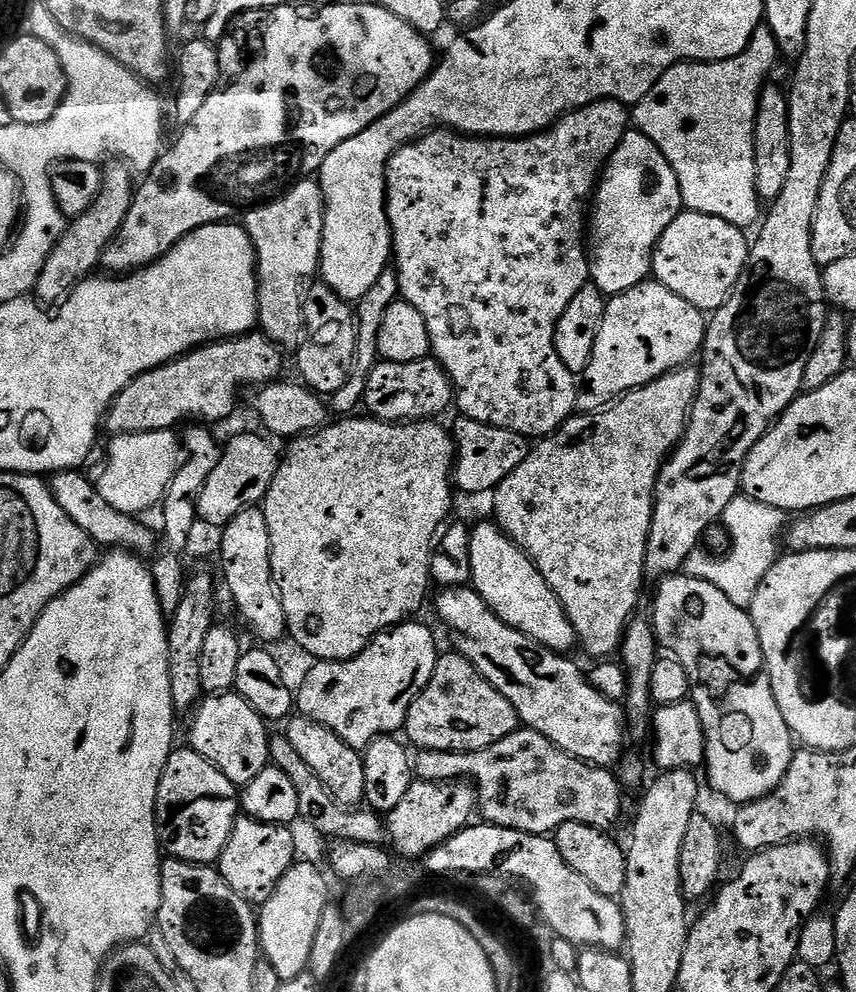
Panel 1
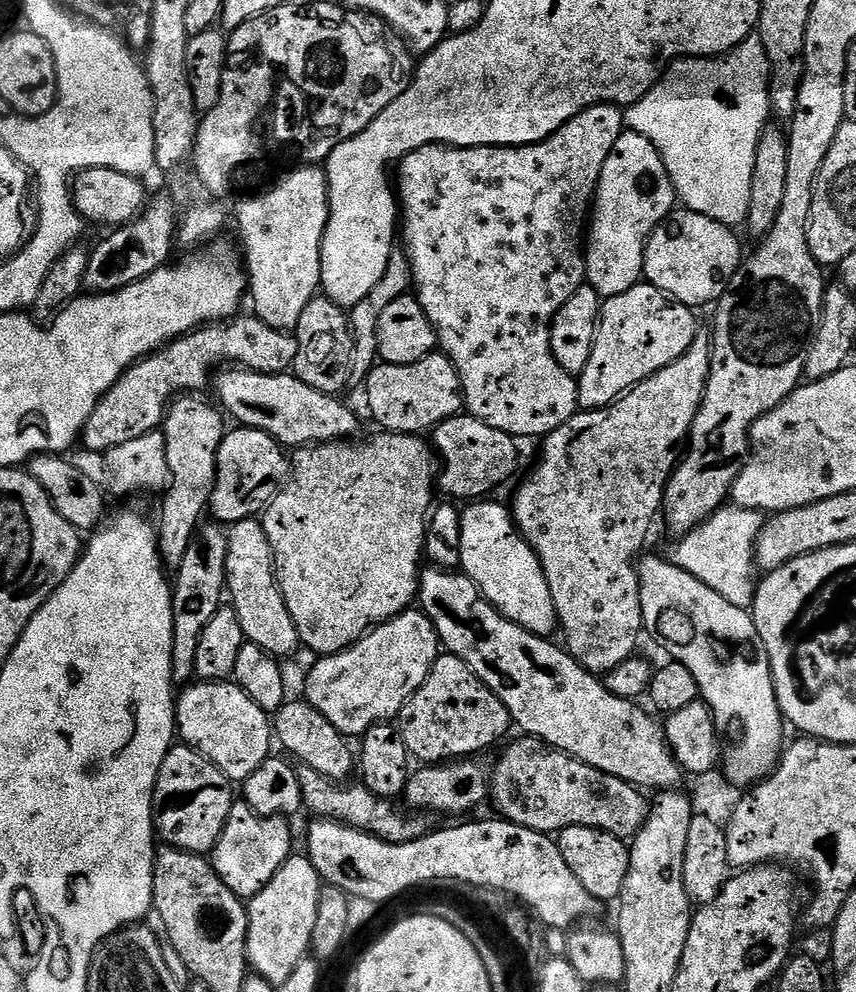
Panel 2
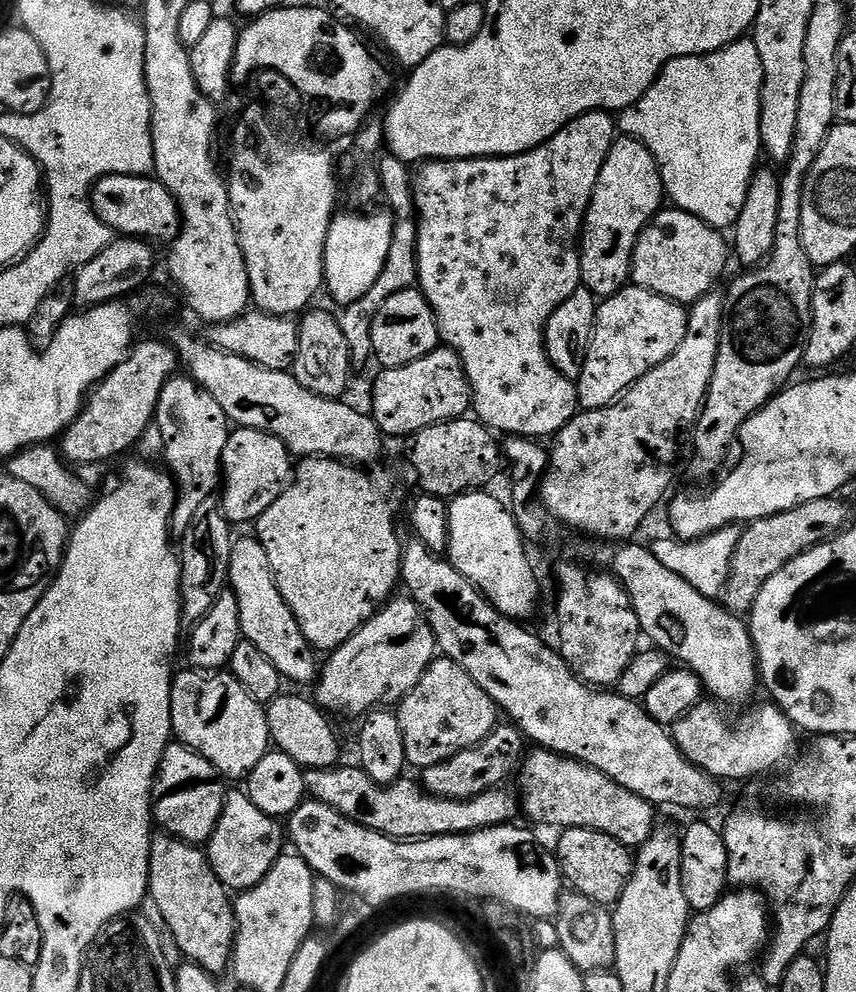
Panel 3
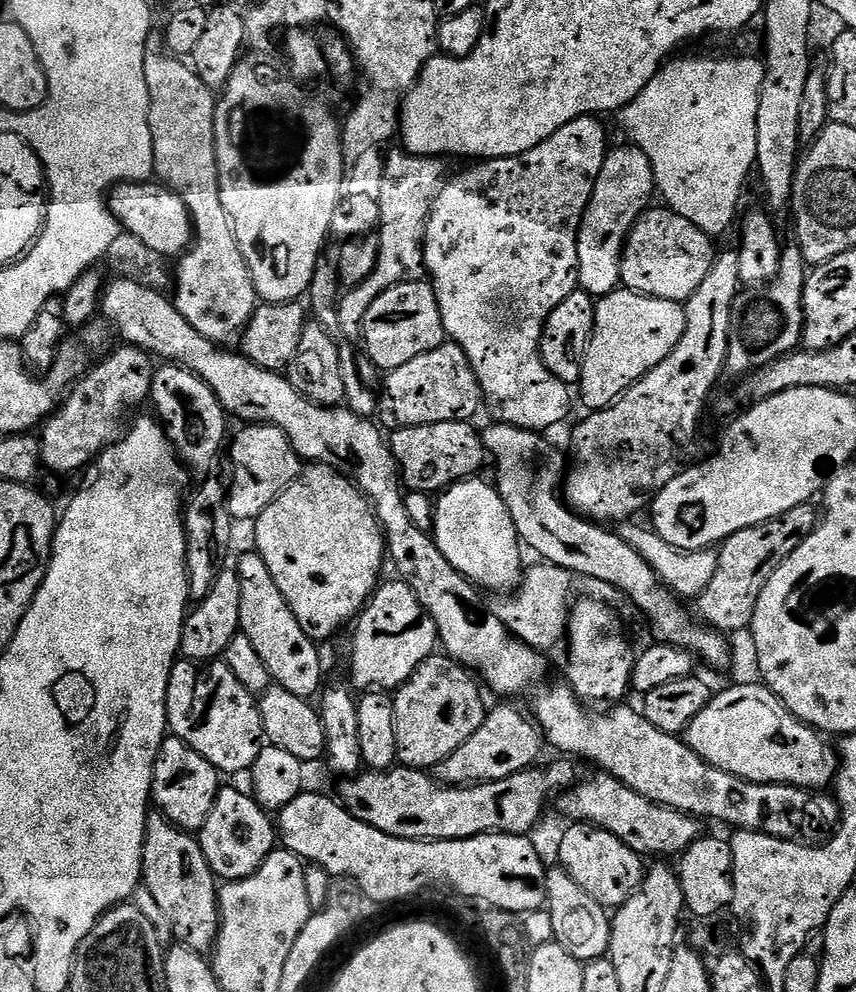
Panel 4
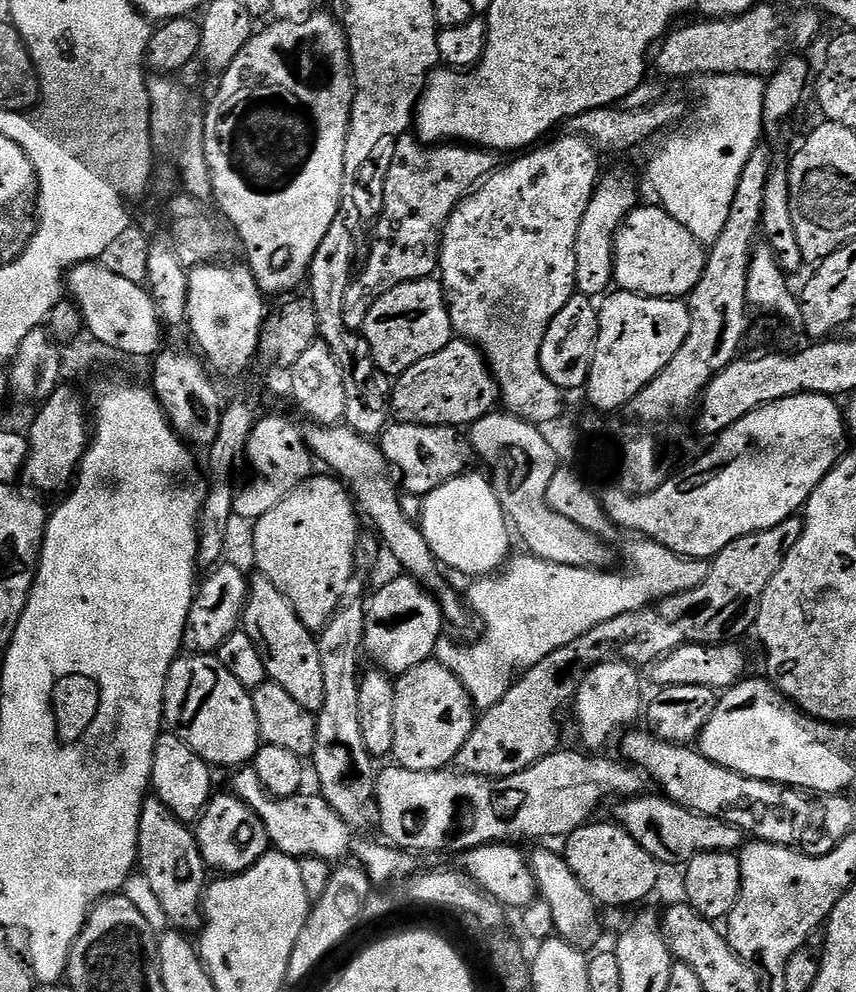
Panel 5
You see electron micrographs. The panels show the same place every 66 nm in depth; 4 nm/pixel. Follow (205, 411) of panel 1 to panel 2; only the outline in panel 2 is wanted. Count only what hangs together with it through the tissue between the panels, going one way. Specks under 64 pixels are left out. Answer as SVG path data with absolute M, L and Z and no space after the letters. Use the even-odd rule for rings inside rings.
M254 314L244 315L197 328L127 368L98 406L94 406L94 414L90 414L82 433L82 444L92 452L107 454L114 446L123 446L125 442L134 442L134 438L157 431L173 399L181 394L203 393L203 388L213 383L214 373L221 366L239 366L271 376L285 375L298 358L300 347L295 335L266 326L266 322Z

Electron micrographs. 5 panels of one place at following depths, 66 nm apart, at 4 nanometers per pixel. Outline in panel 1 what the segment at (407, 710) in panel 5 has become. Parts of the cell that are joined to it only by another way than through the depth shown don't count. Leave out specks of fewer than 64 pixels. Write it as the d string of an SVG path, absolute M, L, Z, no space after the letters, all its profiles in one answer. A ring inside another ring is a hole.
M455 650L437 655L430 682L414 698L402 732L413 749L425 752L477 752L502 742L521 727L518 714L469 660Z

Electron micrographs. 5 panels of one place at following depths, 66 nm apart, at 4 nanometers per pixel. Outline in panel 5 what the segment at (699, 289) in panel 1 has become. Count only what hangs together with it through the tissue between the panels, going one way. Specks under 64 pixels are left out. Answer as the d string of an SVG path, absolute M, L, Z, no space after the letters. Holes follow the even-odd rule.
M637 206L624 219L616 235L612 279L619 291L635 292L637 296L684 298L698 286L706 265L708 265L708 258L705 245L700 244L698 238L694 238L694 234L690 234L690 230L686 230L686 226L678 222L678 218L674 218L665 208L659 206L653 208Z

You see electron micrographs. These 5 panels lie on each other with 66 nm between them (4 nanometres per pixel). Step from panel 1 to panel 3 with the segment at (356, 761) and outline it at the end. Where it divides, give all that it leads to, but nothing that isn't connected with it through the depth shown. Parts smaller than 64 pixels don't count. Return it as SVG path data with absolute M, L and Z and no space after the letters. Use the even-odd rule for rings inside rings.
M281 694L266 705L268 735L279 751L290 754L305 770L335 768L341 763L340 740L332 729L329 717L319 704L304 696ZM309 700L309 701L308 701ZM328 719L328 720L327 720Z

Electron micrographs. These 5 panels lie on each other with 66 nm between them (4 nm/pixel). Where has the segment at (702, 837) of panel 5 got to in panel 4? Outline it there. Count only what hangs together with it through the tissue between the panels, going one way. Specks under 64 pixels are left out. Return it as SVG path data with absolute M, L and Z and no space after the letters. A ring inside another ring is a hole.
M595 775L589 780L581 779L561 795L565 796L560 800L560 808L569 816L569 821L591 824L593 828L601 828L614 834L641 858L676 858L695 840L700 839L702 824L697 817L667 808L665 804L655 804L650 798L638 794L613 776Z

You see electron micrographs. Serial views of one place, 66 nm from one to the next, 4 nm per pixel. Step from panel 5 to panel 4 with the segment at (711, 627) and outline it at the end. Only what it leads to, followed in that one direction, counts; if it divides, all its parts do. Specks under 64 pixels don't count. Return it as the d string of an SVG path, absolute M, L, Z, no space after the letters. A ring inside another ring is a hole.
M809 502L802 506L794 506L794 510L786 510L786 514L778 518L767 520L758 526L750 526L746 530L738 530L738 534L734 534L729 540L719 545L719 560L714 578L702 595L695 597L694 600L695 615L705 625L725 634L740 632L743 628L744 631L751 629L754 610L758 606L758 598L762 598L762 590L766 590L766 582L774 578L774 570L778 570L778 566L782 566L782 562L786 562L786 558L790 558L790 554L794 554L794 550L798 550L798 546L802 546L802 542L806 542L810 534L814 534L817 524L820 523L822 516L818 508L816 513L814 505L815 503ZM500 702L496 709L489 711L484 717L482 726L478 726L478 730L474 730L474 734L470 738L466 738L466 742L462 742L462 746L458 746L458 750L454 750L454 754L450 754L450 758L446 758L434 769L435 779L439 780L445 786L471 786L473 784L489 784L490 782L498 782L502 778L510 778L519 772L527 772L533 767L532 764L540 756L540 751L546 748L544 733L540 731L539 724L527 711L524 712L520 708L515 708L515 703Z

